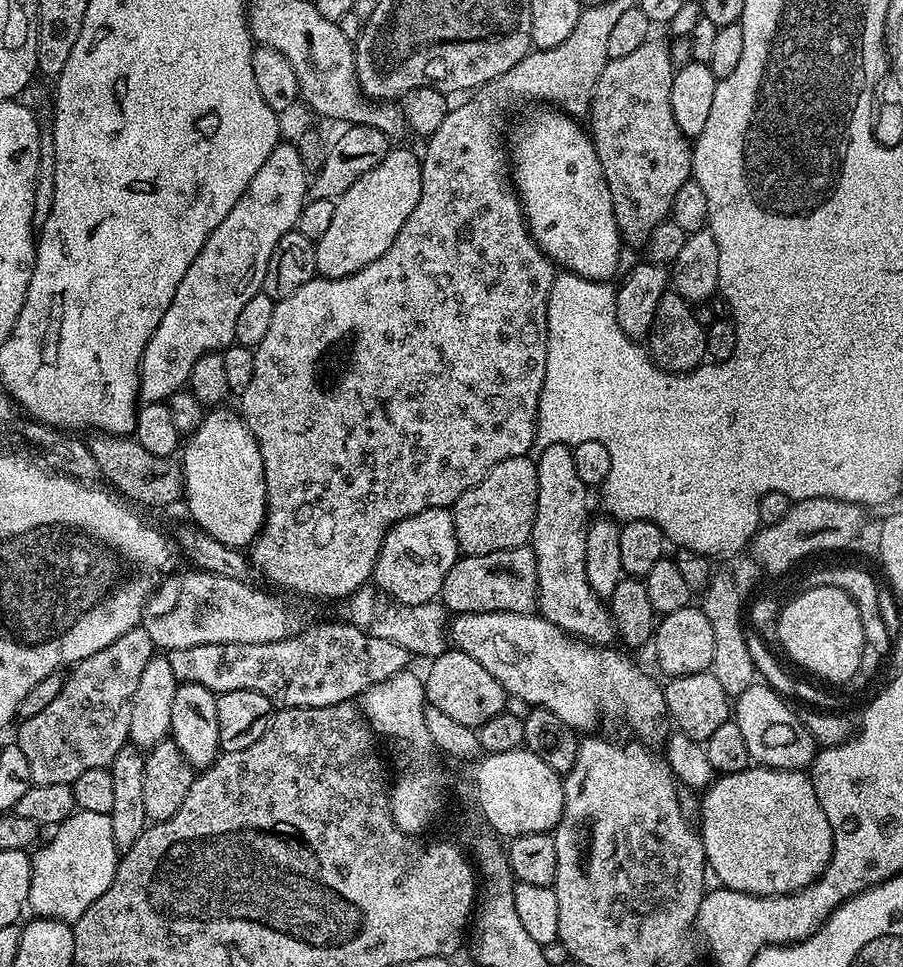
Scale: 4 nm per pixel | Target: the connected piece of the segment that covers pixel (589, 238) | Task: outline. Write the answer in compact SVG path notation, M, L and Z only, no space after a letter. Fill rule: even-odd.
M544 110L548 112L536 112L529 118L528 124L524 124L516 132L516 141L513 142L512 148L510 144L510 180L516 189L516 195L520 197L520 206L524 213L525 220L528 221L528 230L532 237L536 239L540 249L548 255L548 259L553 264L559 266L565 272L573 272L582 278L590 278L591 280L607 280L613 279L612 275L616 271L619 273L620 268L620 248L622 249L622 237L620 235L620 227L614 218L614 202L610 194L610 186L606 186L606 174L602 170L602 162L598 162L598 154L596 147L592 144L591 135L587 131L584 132L579 128L577 121L569 116L567 112L559 110Z

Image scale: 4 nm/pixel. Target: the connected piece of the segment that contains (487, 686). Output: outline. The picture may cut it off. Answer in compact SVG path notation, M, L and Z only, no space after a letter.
M445 650L431 661L428 676L423 677L424 695L427 703L433 708L444 711L454 722L462 722L462 726L480 728L482 722L490 722L494 714L505 711L506 693L504 687L479 662L474 662L470 654L459 650Z

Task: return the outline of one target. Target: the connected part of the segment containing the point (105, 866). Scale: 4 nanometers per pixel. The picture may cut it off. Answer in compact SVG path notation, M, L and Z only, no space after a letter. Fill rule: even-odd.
M77 810L53 832L56 833L49 838L48 844L41 843L32 856L27 907L33 908L37 917L48 916L51 920L74 922L82 918L82 914L86 914L86 910L102 898L102 894L106 894L110 882L114 882L122 852L116 847L114 829L106 814Z

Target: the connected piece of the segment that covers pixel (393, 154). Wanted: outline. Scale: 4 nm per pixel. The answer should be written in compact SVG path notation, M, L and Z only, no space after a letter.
M404 146L389 147L386 158L374 166L374 170L366 170L342 194L334 206L334 218L322 234L320 240L315 241L316 270L321 276L342 278L370 266L398 238L398 230L410 218L414 206L418 206L418 198L422 198L422 166L421 157L416 156Z

